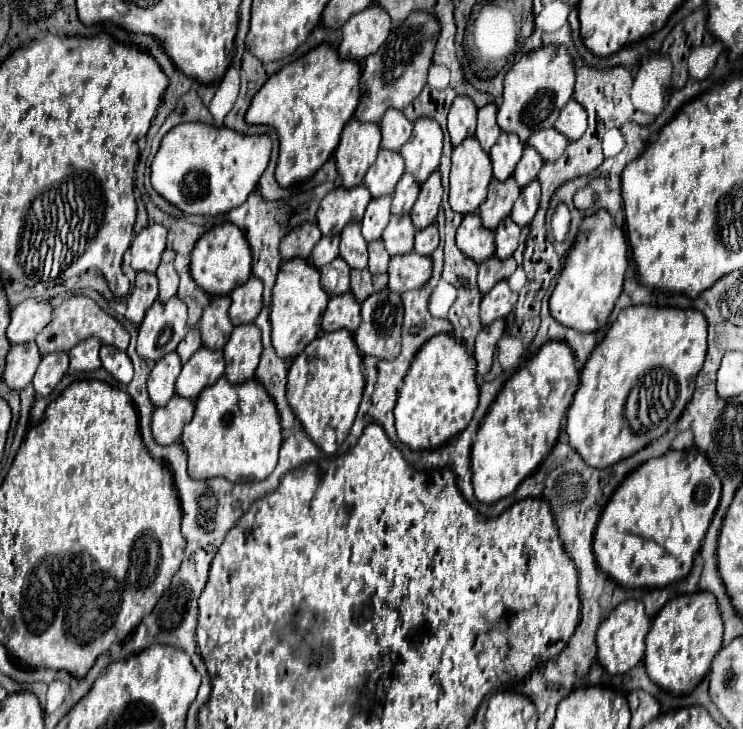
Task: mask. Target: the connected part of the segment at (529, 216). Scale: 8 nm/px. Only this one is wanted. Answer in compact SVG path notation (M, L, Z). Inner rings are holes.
M534 179L530 185L526 185L522 191L520 191L520 197L516 199L514 207L512 207L512 221L520 227L524 225L530 225L534 215L536 215L536 209L538 209L538 201L540 201L540 183Z

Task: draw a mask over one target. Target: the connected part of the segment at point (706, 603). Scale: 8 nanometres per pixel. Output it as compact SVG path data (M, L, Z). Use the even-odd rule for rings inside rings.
M696 591L694 595L670 599L654 617L646 637L644 665L648 677L672 695L688 695L710 671L710 661L722 647L722 631L722 615L710 591Z

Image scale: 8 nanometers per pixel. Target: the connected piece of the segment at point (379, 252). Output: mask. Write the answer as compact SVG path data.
M376 239L368 245L368 253L370 253L370 261L368 261L368 269L370 273L378 275L378 273L386 273L388 263L390 263L390 255L382 243L382 239Z

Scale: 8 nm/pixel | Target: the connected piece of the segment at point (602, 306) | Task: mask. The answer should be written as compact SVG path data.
M598 209L592 215L586 215L580 225L576 243L566 253L562 273L552 291L550 297L552 317L558 323L582 333L602 329L608 323L608 317L622 293L626 269L628 241L622 227L614 223L614 217L606 209Z

